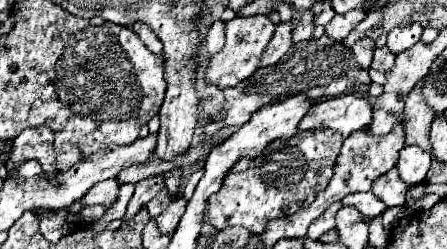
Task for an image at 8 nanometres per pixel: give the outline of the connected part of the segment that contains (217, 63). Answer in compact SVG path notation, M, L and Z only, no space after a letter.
M234 17L232 21L226 23L226 43L224 47L212 55L208 69L206 69L206 79L208 83L216 85L218 89L228 89L228 87L236 87L240 81L248 79L256 67L258 67L258 59L264 51L264 47L268 45L268 41L274 35L276 25L270 19L246 19L246 17Z

